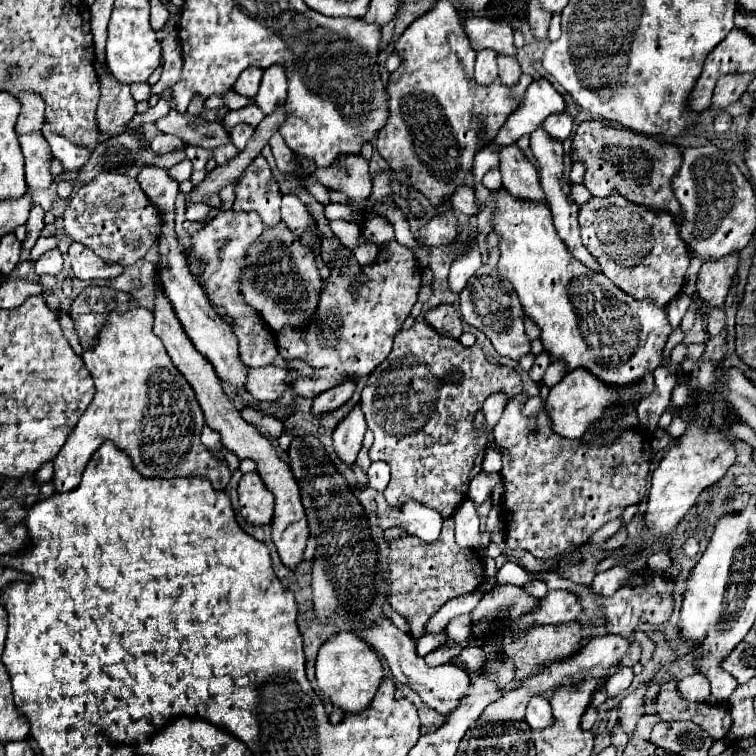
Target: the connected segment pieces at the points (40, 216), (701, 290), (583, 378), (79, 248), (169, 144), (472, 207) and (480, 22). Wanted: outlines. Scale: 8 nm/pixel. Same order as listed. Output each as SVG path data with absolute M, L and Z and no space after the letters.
M34 205L32 211L30 211L30 217L28 217L28 223L26 223L28 235L26 235L26 241L24 241L24 249L32 249L34 247L34 243L40 237L42 227L44 227L44 209Z
M732 253L718 261L708 261L702 265L698 275L698 297L710 305L720 307L730 291L732 279L738 269L738 253Z
M576 369L572 373L568 373L556 387L550 389L548 401L546 401L546 413L550 419L552 429L566 437L566 439L580 439L584 435L584 431L590 427L590 423L594 423L608 407L616 405L618 401L622 401L626 407L628 405L638 405L650 391L654 389L654 377L648 375L648 379L642 379L640 383L636 383L636 387L624 387L624 389L608 389L604 383L600 383L594 375L590 375L588 371Z
M72 243L70 247L70 259L72 259L72 271L76 279L90 281L90 279L114 279L122 275L122 267L118 263L108 263L100 257L96 257L94 251L80 243Z
M158 135L156 139L152 139L152 149L156 153L170 153L170 151L176 151L176 149L184 149L186 147L186 141L176 137L176 135Z
M466 185L454 195L454 199L450 199L450 203L452 203L452 207L456 211L460 211L464 215L478 215L482 211L482 207L484 207L484 203L478 203L476 201L474 189L472 187L466 187Z
M468 17L464 23L464 31L474 49L492 47L498 53L516 55L514 47L514 31L506 23L494 23L482 17Z

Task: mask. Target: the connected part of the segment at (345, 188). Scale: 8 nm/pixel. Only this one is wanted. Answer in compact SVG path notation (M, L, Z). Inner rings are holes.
M356 155L352 159L342 159L340 167L344 169L344 175L336 175L336 171L342 169L328 169L328 171L316 169L316 177L320 179L322 185L346 193L352 199L350 207L354 209L356 215L360 215L362 211L358 209L358 203L368 199L372 193L372 177L368 173L368 163L362 155Z

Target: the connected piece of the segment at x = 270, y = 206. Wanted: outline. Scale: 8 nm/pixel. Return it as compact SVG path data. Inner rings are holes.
M258 155L244 171L234 187L234 193L234 211L256 211L268 227L280 223L282 195L262 155Z

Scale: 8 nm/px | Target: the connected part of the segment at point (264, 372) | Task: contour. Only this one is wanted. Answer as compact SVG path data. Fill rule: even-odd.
M274 365L250 369L244 389L258 401L276 401L280 393L284 393L288 387L286 383L288 369L280 369Z

